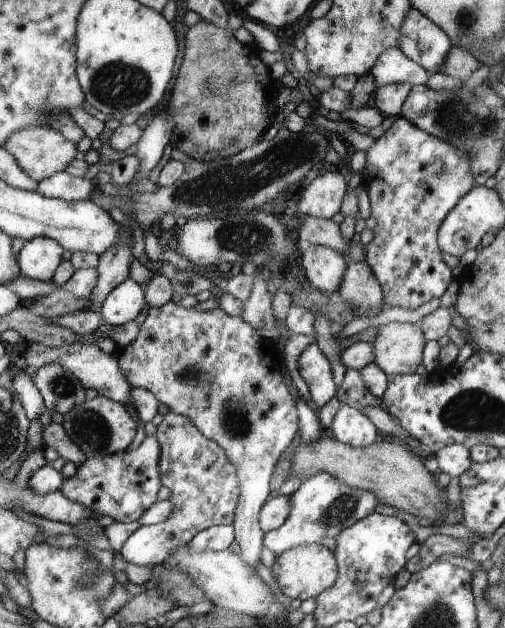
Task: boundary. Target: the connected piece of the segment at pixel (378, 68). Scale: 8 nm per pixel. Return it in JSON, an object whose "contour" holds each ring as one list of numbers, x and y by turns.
{"contour":[[389,49,379,57,371,73,376,88,393,83,409,83,411,86,427,83,431,75,421,65,411,61,401,49]]}

